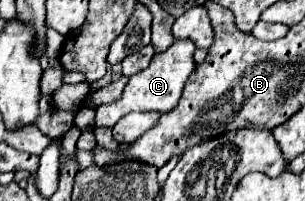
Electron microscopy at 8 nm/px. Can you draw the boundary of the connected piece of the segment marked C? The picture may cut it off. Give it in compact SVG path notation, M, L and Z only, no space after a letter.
M178 39L166 51L156 53L146 69L142 69L130 77L120 101L110 103L110 105L100 105L96 109L96 125L98 127L114 127L116 121L130 111L160 111L160 113L170 111L178 103L188 77L196 69L194 51L196 51L196 45L192 43L192 39Z

